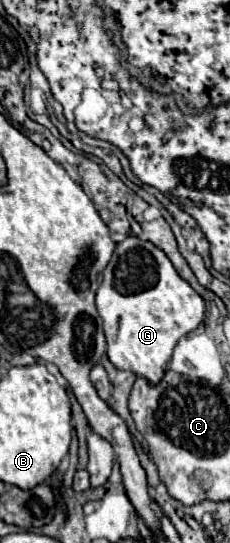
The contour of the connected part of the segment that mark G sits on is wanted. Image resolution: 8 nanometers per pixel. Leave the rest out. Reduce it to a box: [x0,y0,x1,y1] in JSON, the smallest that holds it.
[97,237,205,385]

